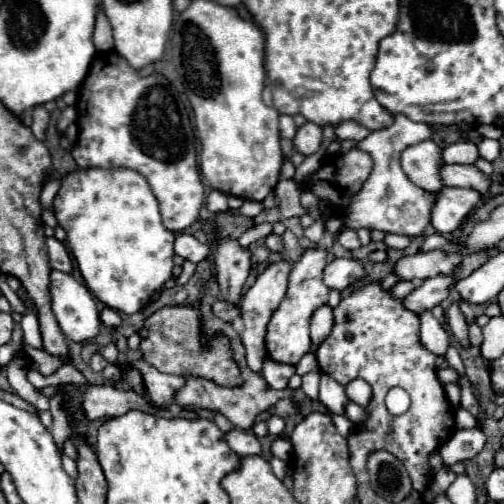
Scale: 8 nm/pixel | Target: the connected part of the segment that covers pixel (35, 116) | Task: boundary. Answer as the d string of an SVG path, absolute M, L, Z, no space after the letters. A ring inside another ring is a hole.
M36 106L36 108L32 108L32 132L34 132L34 136L38 138L38 140L44 140L44 132L46 132L46 126L48 126L48 118L50 118L50 114L48 114L48 110L44 108L44 106Z

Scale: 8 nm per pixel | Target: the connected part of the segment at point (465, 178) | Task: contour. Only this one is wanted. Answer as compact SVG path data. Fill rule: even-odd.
M444 164L442 166L442 180L446 186L460 186L460 188L472 188L480 196L486 196L490 192L492 180L484 172L480 172L474 164L462 166L462 164Z

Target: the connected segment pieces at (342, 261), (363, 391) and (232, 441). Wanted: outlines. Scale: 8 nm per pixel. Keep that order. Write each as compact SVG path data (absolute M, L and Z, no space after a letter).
M334 258L324 270L326 286L336 290L344 290L362 276L364 276L364 268L354 258Z
M352 380L348 386L346 386L346 394L352 402L360 404L360 406L366 406L372 398L372 388L368 386L368 382L364 380Z
M230 430L226 434L226 440L228 440L228 446L238 454L238 456L254 456L254 454L260 454L262 448L260 448L260 442L258 438L248 432L248 430Z

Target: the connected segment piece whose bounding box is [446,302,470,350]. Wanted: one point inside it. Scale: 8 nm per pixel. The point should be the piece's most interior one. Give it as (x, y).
(458, 327)

